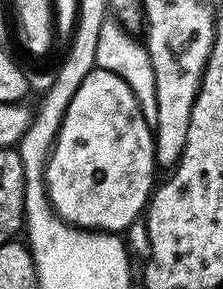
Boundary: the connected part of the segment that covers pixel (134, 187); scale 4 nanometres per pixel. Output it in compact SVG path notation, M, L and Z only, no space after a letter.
M96 67L87 75L85 82L77 86L77 94L73 94L73 102L69 102L69 110L65 110L65 118L45 170L51 205L65 223L74 228L119 234L124 231L122 228L129 227L138 216L140 219L144 215L147 201L157 184L157 140L151 137L143 108L127 83L109 70Z

